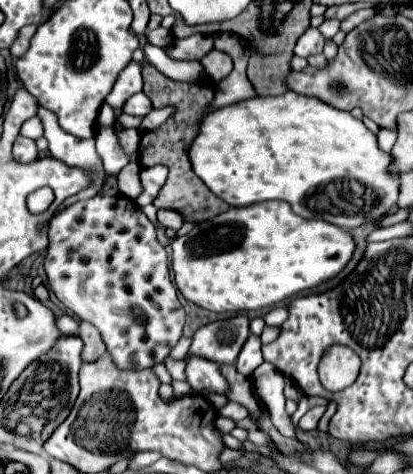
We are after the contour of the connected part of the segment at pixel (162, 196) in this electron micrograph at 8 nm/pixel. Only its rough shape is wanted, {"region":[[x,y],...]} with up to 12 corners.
{"region":[[143,66],[143,94],[175,114],[141,138],[141,164],[165,164],[155,198],[185,220],[229,208],[191,170],[189,146],[213,90]]}

